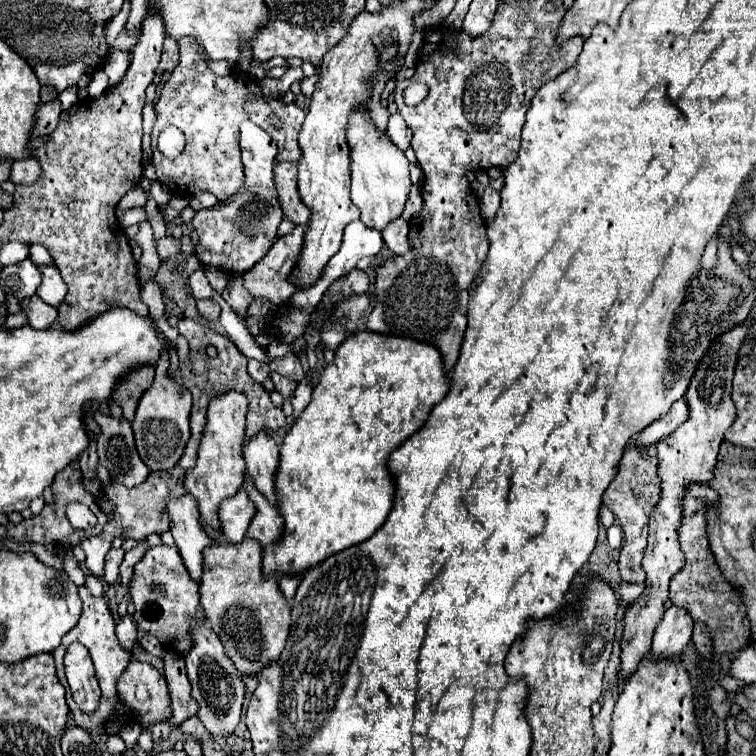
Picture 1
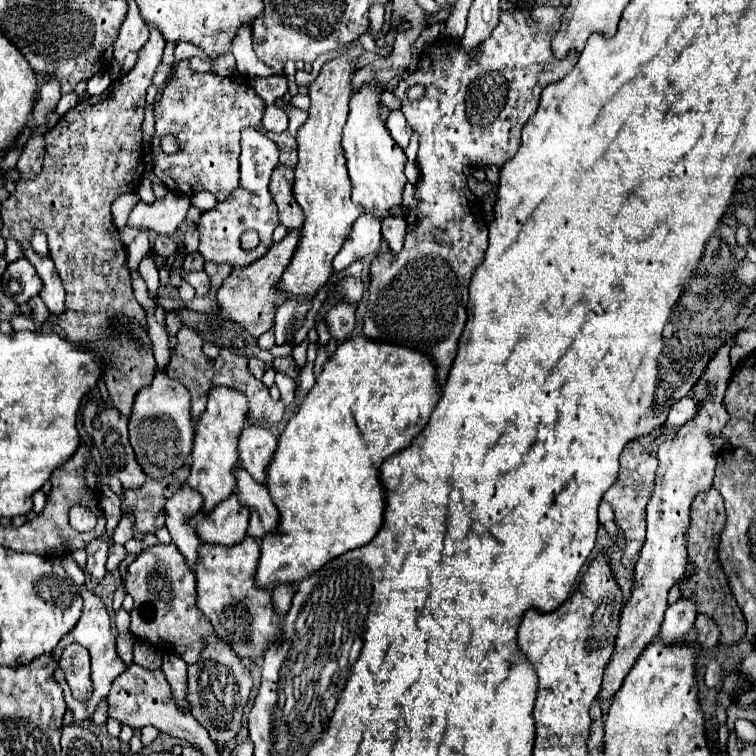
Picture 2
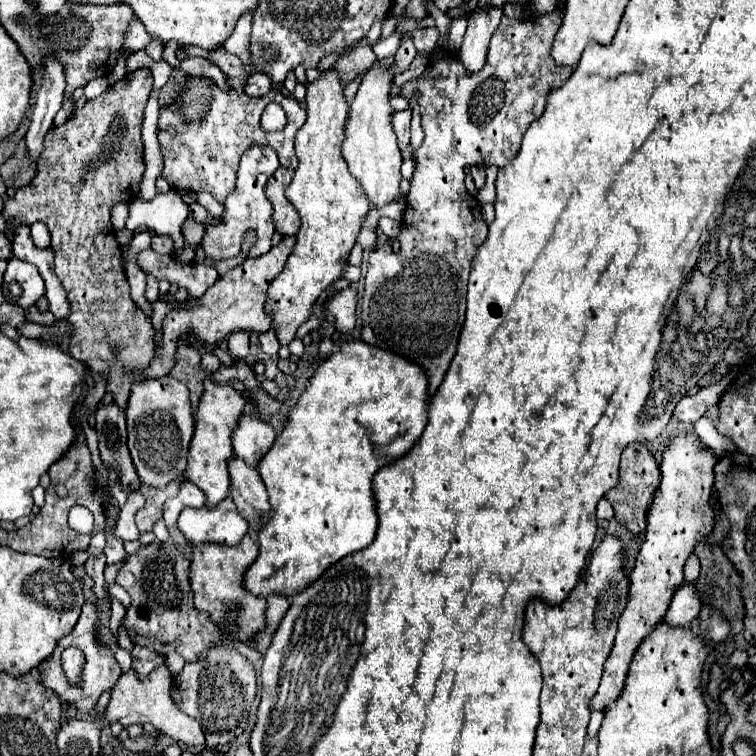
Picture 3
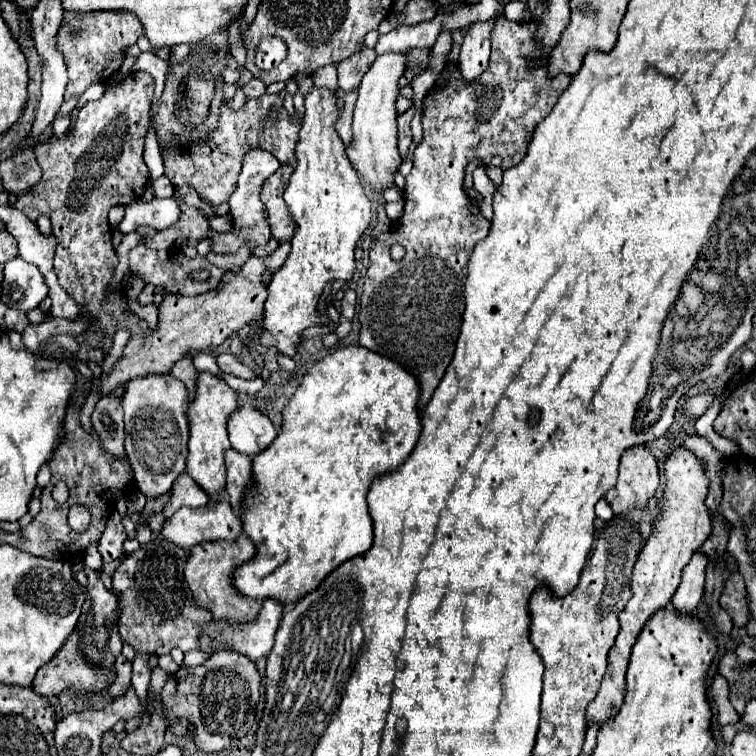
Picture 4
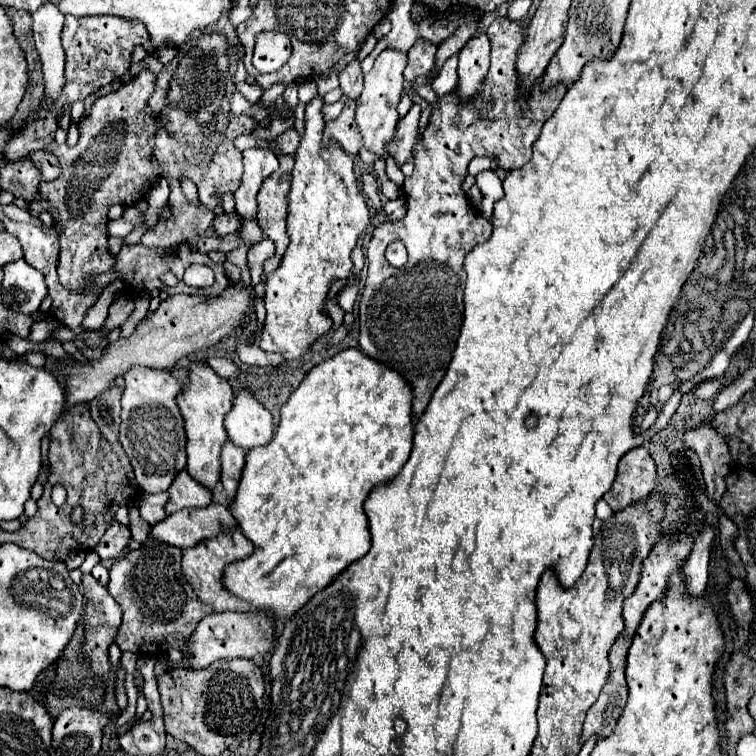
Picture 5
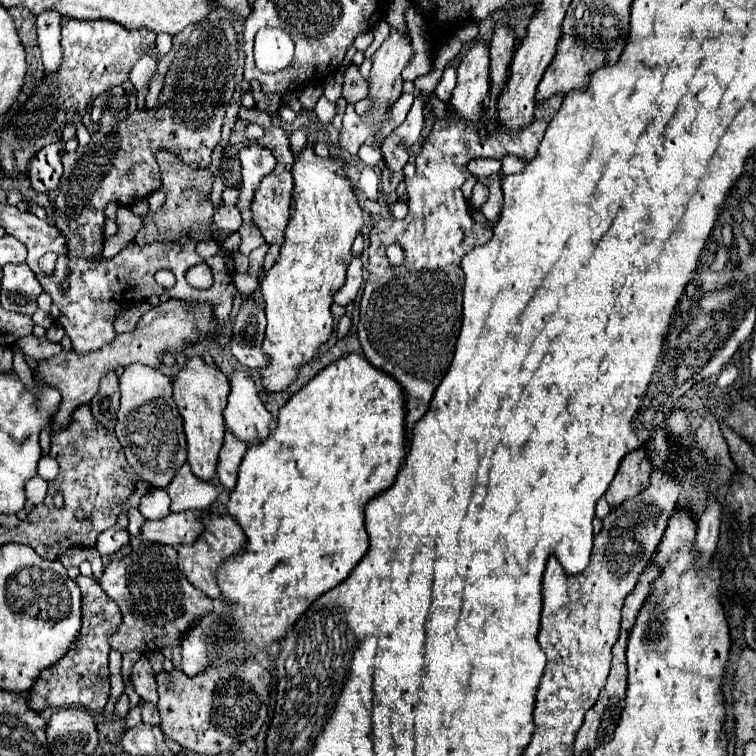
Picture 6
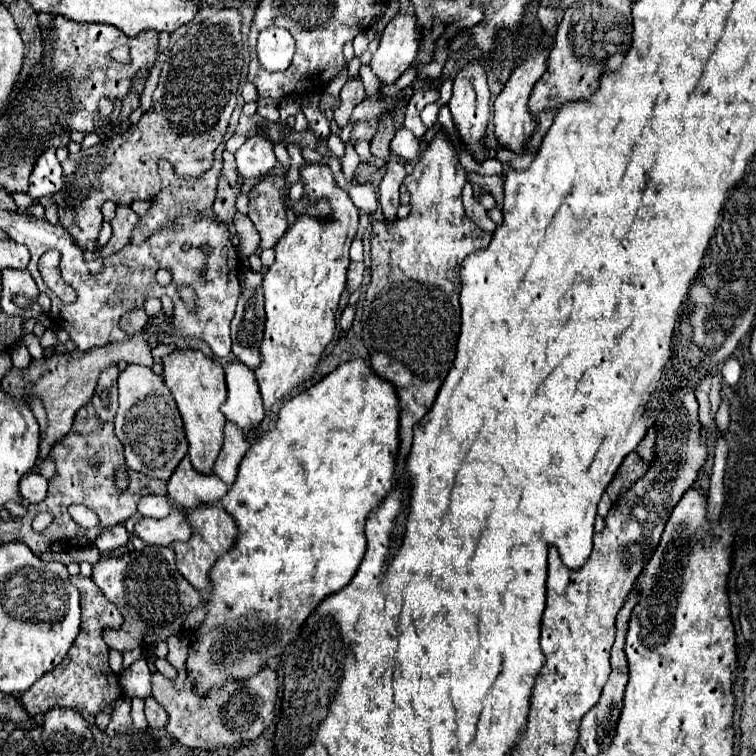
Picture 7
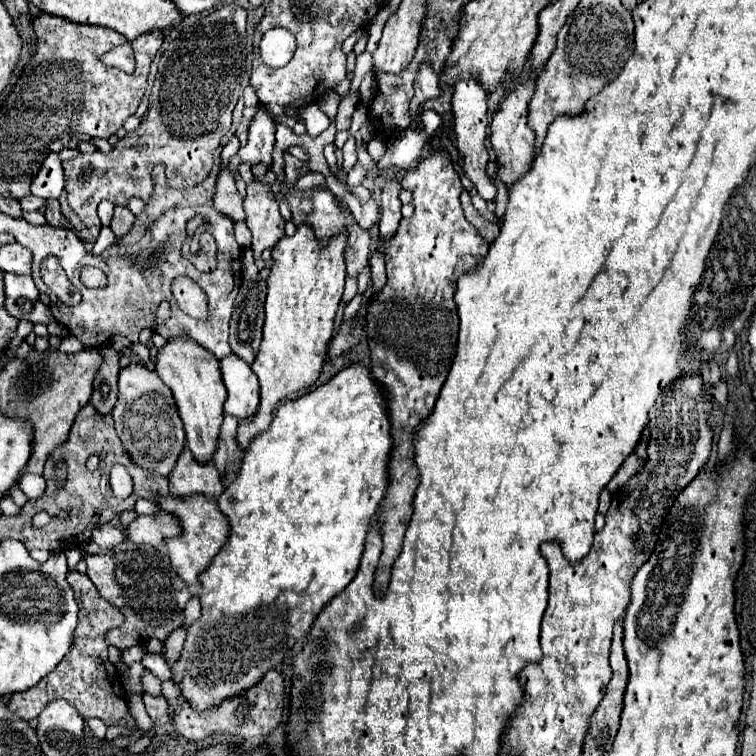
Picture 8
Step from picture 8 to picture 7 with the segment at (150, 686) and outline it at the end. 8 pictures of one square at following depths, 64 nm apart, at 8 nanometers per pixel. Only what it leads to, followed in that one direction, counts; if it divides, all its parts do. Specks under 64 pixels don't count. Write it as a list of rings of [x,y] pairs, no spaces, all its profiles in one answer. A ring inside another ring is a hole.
[[[262,668],[258,674],[246,680],[228,678],[222,686],[214,686],[206,696],[198,696],[192,684],[178,690],[176,682],[162,676],[160,672],[154,672],[152,676],[152,696],[168,712],[166,732],[192,750],[200,748],[212,752],[224,746],[256,740],[274,720],[276,694],[278,680],[270,668]]]

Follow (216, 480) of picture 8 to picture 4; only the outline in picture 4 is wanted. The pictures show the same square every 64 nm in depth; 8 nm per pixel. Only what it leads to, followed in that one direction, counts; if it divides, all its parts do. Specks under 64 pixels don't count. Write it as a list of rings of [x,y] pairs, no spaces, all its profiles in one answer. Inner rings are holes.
[[[180,476],[180,480],[176,480],[176,484],[172,486],[172,494],[170,494],[170,500],[168,504],[164,504],[164,516],[166,520],[172,518],[172,514],[182,508],[182,506],[190,506],[190,508],[198,508],[198,506],[204,506],[208,504],[208,494],[188,476]]]

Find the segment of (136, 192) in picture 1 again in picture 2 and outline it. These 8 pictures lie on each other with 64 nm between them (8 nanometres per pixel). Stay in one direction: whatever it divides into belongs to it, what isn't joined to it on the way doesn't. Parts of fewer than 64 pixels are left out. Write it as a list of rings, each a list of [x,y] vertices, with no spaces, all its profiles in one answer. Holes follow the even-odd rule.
[[[130,192],[130,194],[124,194],[120,196],[114,204],[112,204],[112,214],[114,214],[114,224],[118,228],[124,228],[126,222],[128,222],[128,214],[130,210],[140,202],[140,196],[136,192]]]

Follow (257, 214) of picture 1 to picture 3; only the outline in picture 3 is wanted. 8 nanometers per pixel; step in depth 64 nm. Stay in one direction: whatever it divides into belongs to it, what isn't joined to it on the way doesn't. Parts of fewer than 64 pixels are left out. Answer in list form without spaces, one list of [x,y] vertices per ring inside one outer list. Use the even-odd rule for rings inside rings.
[[[252,144],[242,154],[240,168],[238,168],[238,182],[236,182],[236,188],[228,194],[228,198],[224,202],[224,214],[218,218],[218,224],[206,224],[202,248],[208,258],[218,262],[218,260],[228,260],[228,258],[240,256],[240,244],[242,244],[242,236],[246,230],[254,230],[256,238],[258,238],[256,246],[250,248],[250,252],[246,254],[248,258],[258,258],[272,248],[270,240],[274,234],[274,222],[272,222],[274,208],[272,208],[270,200],[266,198],[264,188],[266,188],[270,174],[274,174],[274,170],[278,166],[280,166],[278,154],[268,144]]]

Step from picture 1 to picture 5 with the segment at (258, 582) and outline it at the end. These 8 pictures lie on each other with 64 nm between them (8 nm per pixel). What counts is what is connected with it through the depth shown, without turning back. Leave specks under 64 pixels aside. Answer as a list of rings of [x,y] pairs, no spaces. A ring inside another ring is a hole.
[[[236,528],[232,534],[220,534],[216,538],[210,540],[202,540],[200,544],[196,544],[194,548],[186,548],[184,556],[182,556],[182,572],[188,580],[188,584],[194,588],[198,600],[202,600],[204,604],[214,606],[214,612],[252,612],[254,606],[236,598],[232,592],[226,590],[226,586],[222,584],[222,576],[224,576],[224,568],[230,566],[236,560],[248,558],[254,550],[254,544]]]

